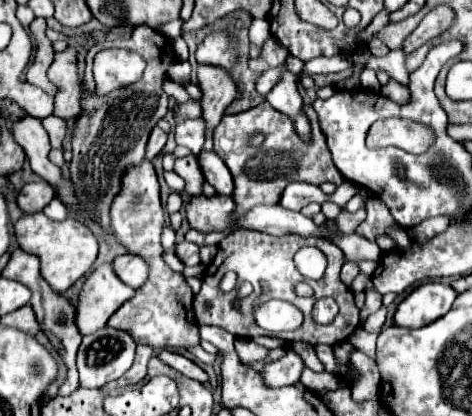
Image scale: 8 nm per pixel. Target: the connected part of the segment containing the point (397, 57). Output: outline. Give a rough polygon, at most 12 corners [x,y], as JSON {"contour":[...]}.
{"contour":[[392,50],[384,58],[372,56],[368,68],[384,70],[400,84],[408,84],[406,54]]}

